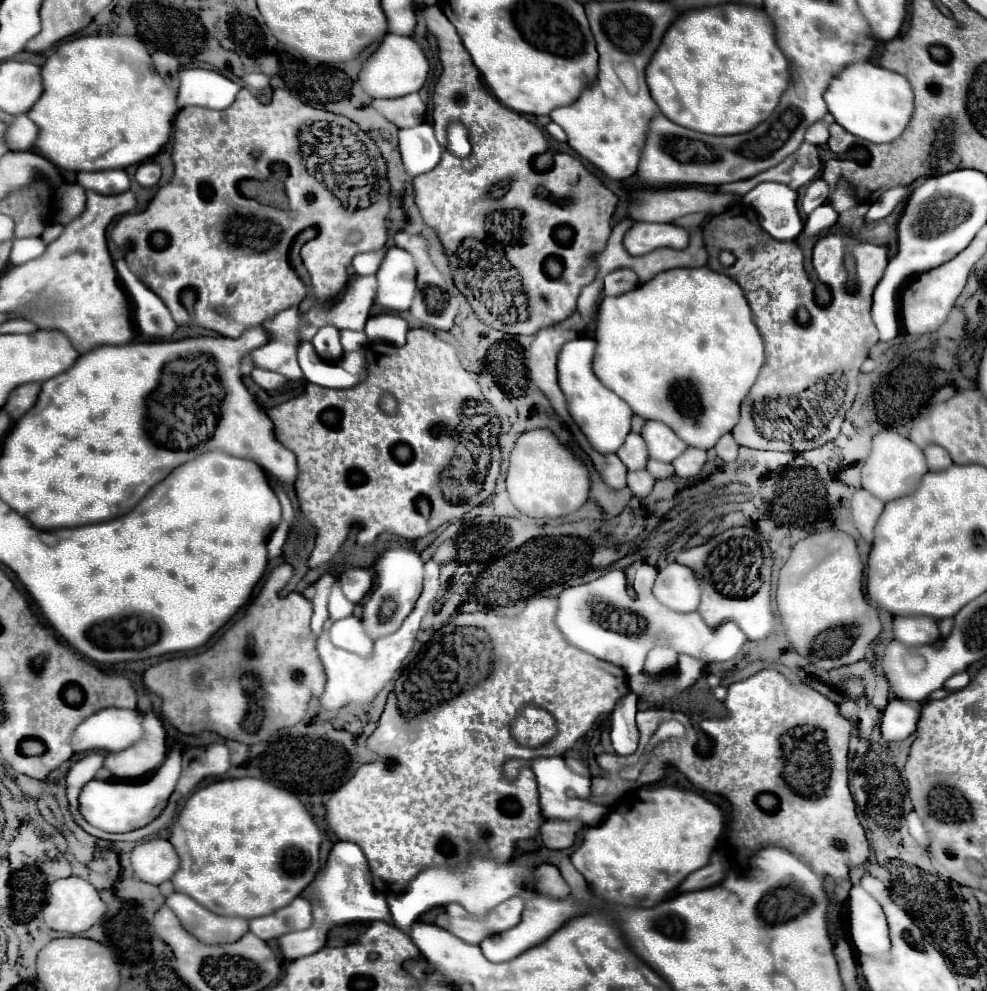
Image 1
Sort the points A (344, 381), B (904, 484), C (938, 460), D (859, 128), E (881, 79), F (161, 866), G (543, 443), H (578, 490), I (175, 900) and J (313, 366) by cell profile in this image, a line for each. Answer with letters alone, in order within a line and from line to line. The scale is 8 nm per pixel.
A J
B
C
D E
F
G H
I

